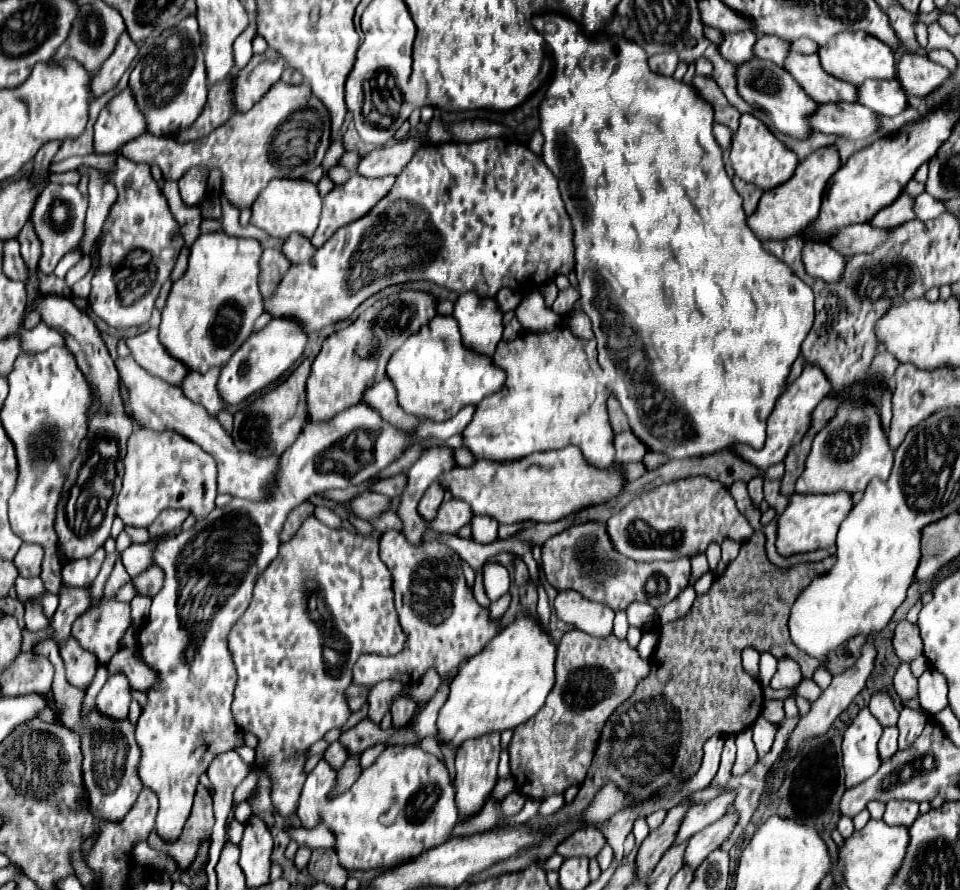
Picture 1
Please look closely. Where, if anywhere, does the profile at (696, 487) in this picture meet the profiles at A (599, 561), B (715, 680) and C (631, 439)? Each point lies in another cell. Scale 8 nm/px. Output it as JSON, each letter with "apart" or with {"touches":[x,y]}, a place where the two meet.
{"A":{"touches":[634,559]},"B":{"touches":[748,537]},"C":"apart"}

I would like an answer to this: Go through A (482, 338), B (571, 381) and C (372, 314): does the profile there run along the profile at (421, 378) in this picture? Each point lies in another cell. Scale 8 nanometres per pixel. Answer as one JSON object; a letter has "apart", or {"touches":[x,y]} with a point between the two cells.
{"A":{"touches":[463,340]},"B":{"touches":[503,382]},"C":{"touches":[404,343]}}

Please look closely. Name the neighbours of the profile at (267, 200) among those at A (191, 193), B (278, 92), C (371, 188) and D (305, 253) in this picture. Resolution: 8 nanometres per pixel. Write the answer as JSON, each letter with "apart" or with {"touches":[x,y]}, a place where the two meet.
{"A":"apart","B":{"touches":[270,181]},"C":{"touches":[319,217]},"D":{"touches":[299,233]}}

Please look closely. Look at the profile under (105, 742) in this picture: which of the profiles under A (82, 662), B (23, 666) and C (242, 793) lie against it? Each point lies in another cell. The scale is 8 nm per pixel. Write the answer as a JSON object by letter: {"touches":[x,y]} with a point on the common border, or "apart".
{"A":{"touches":[65,671]},"B":{"touches":[50,662]},"C":"apart"}

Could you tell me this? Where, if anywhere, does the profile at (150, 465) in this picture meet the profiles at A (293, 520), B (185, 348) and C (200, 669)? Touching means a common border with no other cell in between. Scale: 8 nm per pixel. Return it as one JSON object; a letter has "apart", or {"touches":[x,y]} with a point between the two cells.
{"A":"apart","B":"apart","C":{"touches":[207,515]}}

